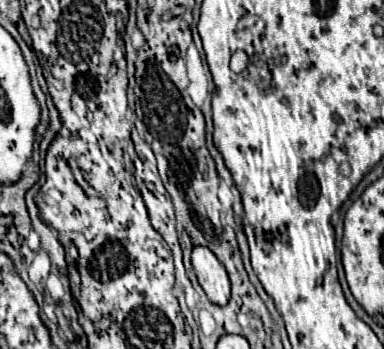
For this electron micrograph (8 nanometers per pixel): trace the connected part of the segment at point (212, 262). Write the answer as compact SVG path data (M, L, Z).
M196 246L192 252L194 272L208 300L218 306L226 306L230 294L230 280L218 258L204 246Z

